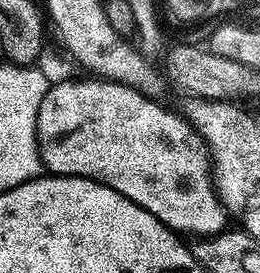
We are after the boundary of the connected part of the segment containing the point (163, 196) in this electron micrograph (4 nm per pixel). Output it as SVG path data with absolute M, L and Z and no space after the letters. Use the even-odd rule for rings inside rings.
M98 77L86 78L90 79L55 82L40 103L38 152L42 154L43 168L52 175L75 175L108 185L183 236L209 237L227 230L228 212L219 198L212 154L202 132L189 118L182 116L181 119L176 112L141 95L137 86L103 81Z

